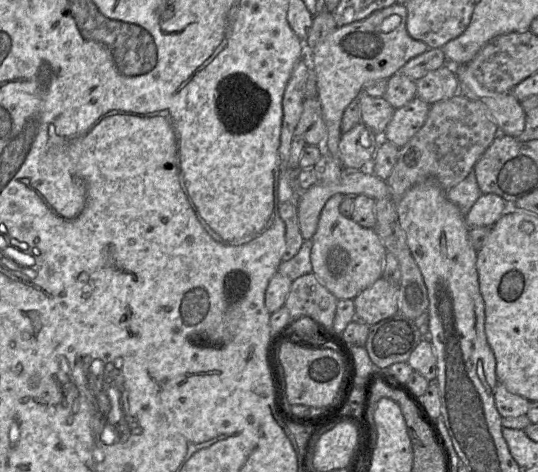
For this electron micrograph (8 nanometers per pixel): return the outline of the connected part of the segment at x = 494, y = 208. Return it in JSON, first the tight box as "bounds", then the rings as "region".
{"bounds":[465,193,505,228],"region":[[[482,193],[465,215],[467,226],[469,228],[492,227],[504,214],[505,202],[497,194]]]}

